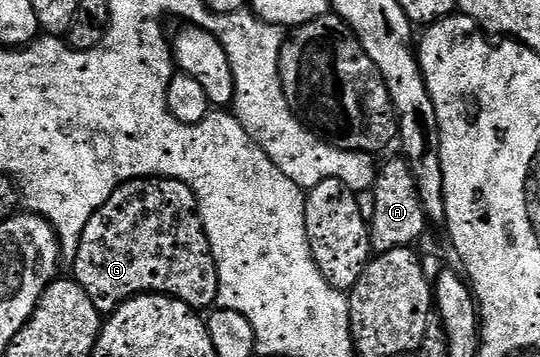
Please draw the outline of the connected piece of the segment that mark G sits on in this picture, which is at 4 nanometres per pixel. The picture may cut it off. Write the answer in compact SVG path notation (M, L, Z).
M143 179L143 180L127 180L125 184L120 184L114 190L114 194L110 194L110 198L102 207L94 214L94 218L90 218L90 222L86 222L86 230L80 239L80 245L76 251L76 259L71 261L70 268L73 268L74 278L82 286L82 290L86 290L86 294L90 294L90 298L94 302L94 306L101 314L111 314L120 307L121 304L131 300L133 296L143 296L145 294L155 294L157 296L172 296L176 300L186 302L190 307L203 310L203 308L211 309L216 304L216 295L218 294L218 270L214 262L214 254L210 250L210 242L206 238L206 230L204 223L200 221L200 214L196 207L196 195L192 193L192 188L186 186L182 182L167 179Z

